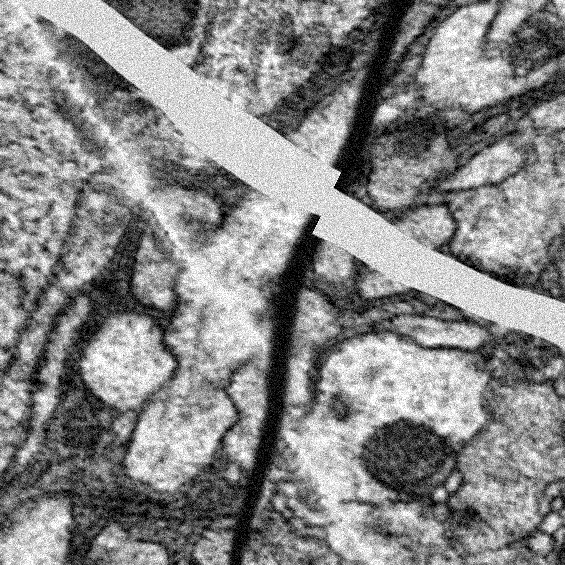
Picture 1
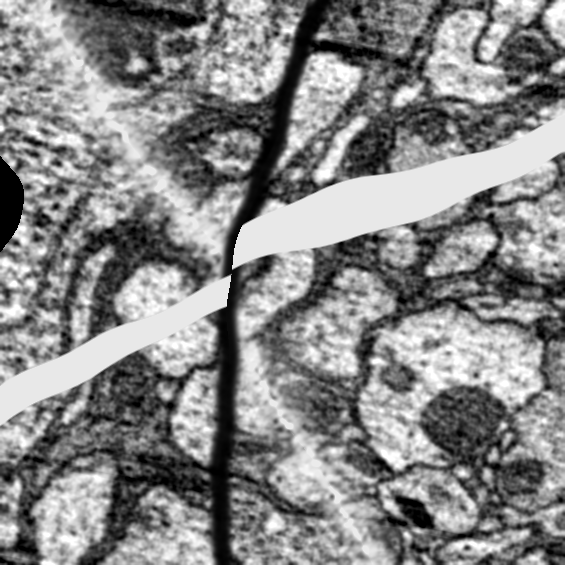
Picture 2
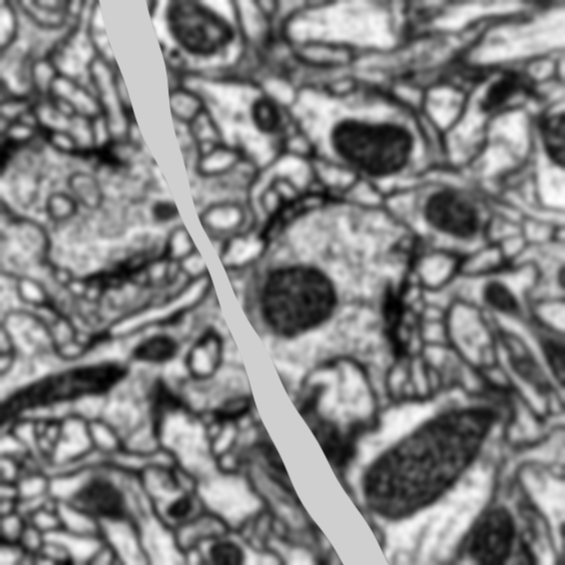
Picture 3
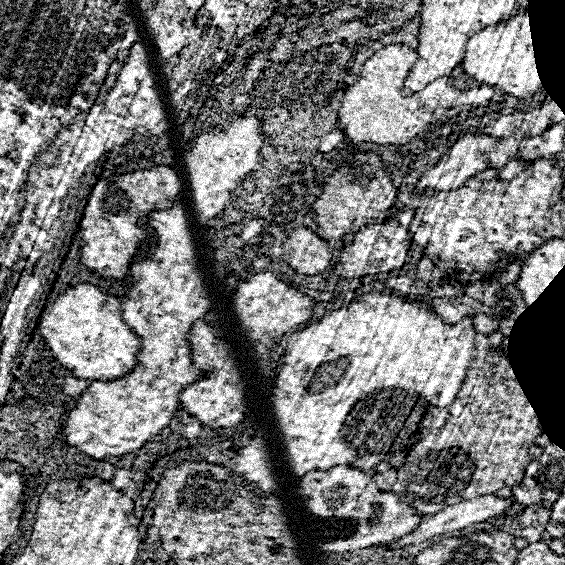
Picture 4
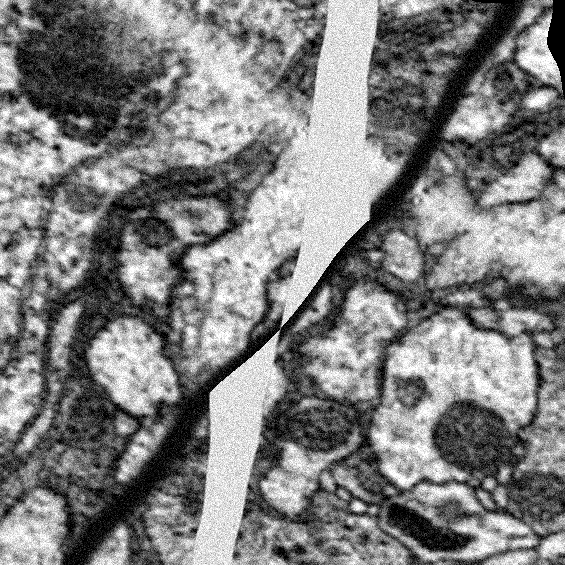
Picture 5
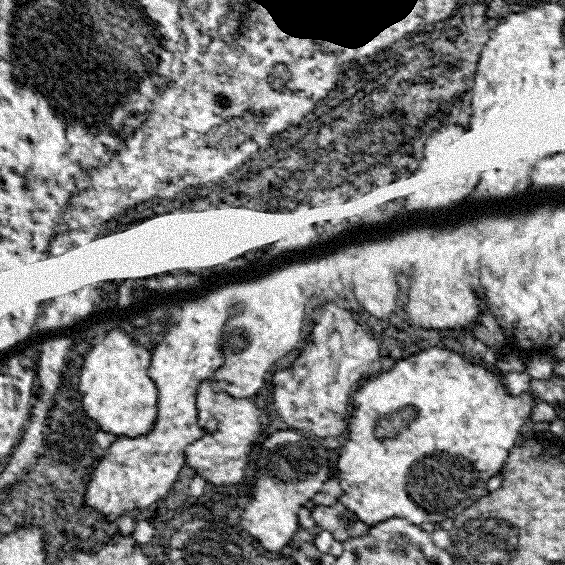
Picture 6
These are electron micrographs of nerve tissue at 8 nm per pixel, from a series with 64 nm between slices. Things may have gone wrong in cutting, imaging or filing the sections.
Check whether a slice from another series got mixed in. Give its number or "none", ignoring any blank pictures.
3

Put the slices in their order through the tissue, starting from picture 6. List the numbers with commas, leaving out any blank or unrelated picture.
6, 4, 5, 2, 1

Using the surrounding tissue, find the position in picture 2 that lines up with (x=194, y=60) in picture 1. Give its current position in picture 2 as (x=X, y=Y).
(x=209, y=36)

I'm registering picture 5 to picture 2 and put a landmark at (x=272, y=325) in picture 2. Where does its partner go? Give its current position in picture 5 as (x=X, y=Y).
(x=290, y=347)

